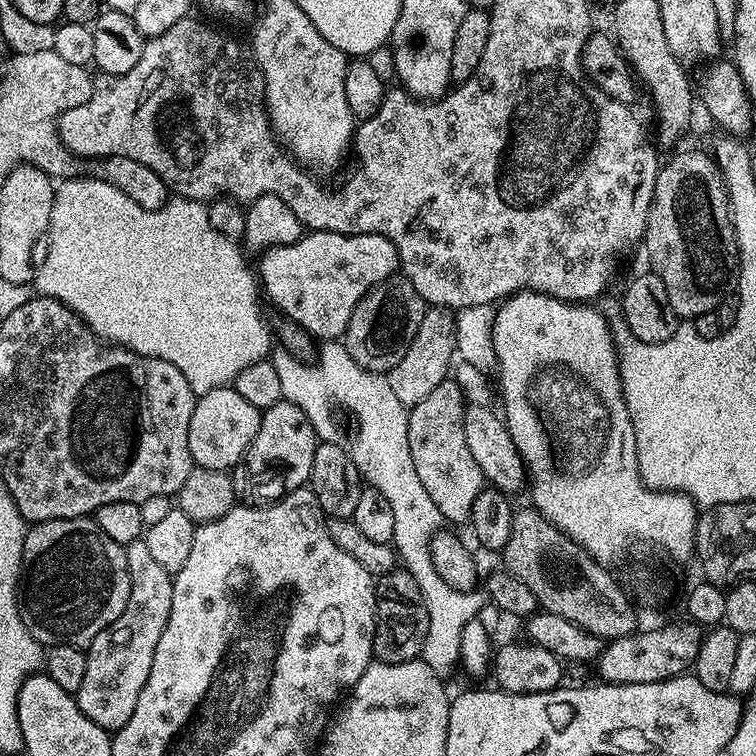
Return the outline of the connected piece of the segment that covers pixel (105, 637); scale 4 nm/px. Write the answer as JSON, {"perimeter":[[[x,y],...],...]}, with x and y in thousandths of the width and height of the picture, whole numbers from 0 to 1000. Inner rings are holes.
{"perimeter":[[[187,712],[168,721],[169,753],[175,774],[172,791],[167,796],[167,807],[130,844],[124,844],[114,857],[114,897],[108,897],[108,907],[101,917],[101,933],[130,960],[135,960],[144,971],[152,971],[165,963],[177,944],[177,934],[183,934],[183,923],[193,907],[193,897],[198,897],[198,881],[204,881],[204,860],[209,860],[209,844],[214,844],[214,833],[220,833],[220,823],[228,806],[229,758],[221,757],[213,745],[198,733],[194,713]]]}

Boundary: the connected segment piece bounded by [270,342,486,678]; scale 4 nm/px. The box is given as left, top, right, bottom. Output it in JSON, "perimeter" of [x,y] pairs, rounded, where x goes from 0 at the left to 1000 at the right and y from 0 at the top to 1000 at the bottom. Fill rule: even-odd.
{"perimeter":[[[434,452],[419,474],[418,481],[406,481],[406,475],[394,472],[374,458],[361,459],[357,475],[362,489],[368,489],[368,505],[373,505],[373,525],[382,529],[415,563],[419,578],[439,585],[444,577],[444,540],[455,538],[471,554],[471,583],[463,587],[463,602],[471,612],[480,639],[488,646],[511,653],[521,673],[521,721],[533,750],[550,766],[561,800],[566,808],[566,832],[558,872],[574,892],[594,897],[608,884],[611,833],[616,825],[634,816],[643,798],[639,782],[615,780],[591,772],[579,759],[571,737],[571,714],[589,692],[587,683],[574,669],[574,659],[563,653],[553,622],[548,622],[548,606],[542,601],[540,578],[541,541],[530,529],[516,526],[516,503],[501,492],[485,492],[460,467],[450,452]]]}

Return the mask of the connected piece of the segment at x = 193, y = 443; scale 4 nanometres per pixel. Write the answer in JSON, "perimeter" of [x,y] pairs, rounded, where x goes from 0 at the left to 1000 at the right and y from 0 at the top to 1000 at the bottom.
{"perimeter":[[[298,511],[278,516],[270,524],[259,529],[259,536],[251,553],[249,565],[249,594],[254,602],[254,612],[261,619],[272,622],[288,622],[290,624],[302,624],[312,612],[321,610],[327,604],[328,594],[339,582],[339,575],[344,567],[345,541],[331,537],[320,521],[312,519],[311,512]]]}

